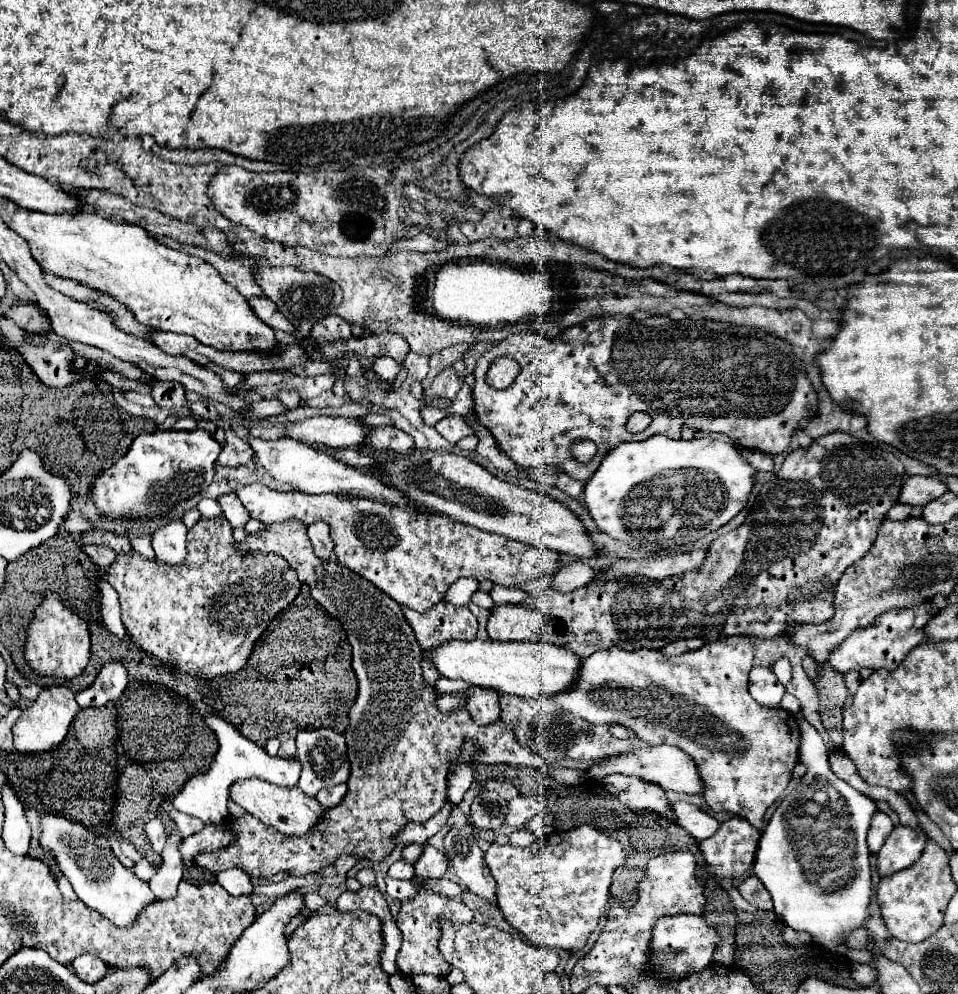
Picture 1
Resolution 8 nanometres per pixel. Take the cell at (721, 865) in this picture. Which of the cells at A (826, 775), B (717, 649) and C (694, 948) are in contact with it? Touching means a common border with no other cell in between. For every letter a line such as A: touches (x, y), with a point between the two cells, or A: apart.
A: touches (754, 854)
B: touches (747, 820)
C: apart

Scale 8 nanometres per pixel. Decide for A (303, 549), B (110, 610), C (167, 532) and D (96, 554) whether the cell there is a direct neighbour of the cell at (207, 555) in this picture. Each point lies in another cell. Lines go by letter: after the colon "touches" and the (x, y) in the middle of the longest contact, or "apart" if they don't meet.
A: touches (258, 551)
B: touches (119, 603)
C: touches (184, 558)
D: touches (112, 562)

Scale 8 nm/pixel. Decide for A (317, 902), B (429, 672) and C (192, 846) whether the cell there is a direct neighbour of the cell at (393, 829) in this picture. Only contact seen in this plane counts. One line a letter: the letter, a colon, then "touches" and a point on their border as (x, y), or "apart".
A: apart
B: touches (422, 674)
C: touches (218, 848)

